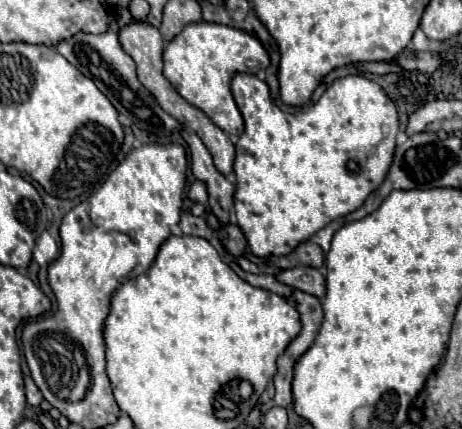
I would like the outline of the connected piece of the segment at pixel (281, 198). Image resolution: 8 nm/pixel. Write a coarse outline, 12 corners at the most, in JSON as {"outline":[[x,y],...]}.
{"outline":[[237,74],[235,214],[291,254],[383,184],[399,116],[363,74],[297,114]]}

